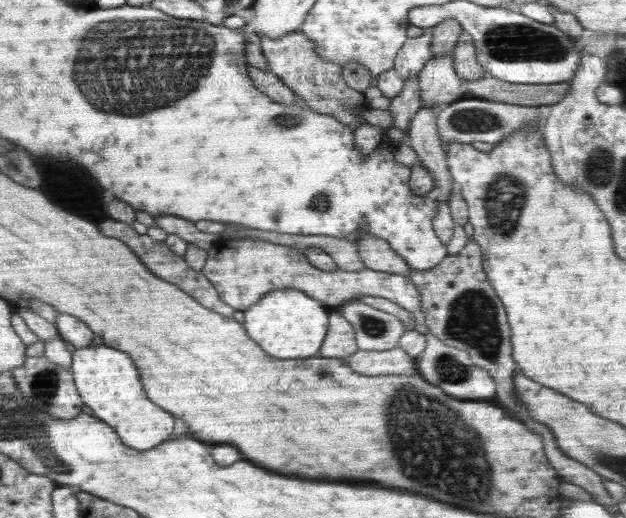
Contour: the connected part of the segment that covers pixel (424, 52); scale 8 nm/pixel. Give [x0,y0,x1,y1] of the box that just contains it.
[393,28,433,81]

